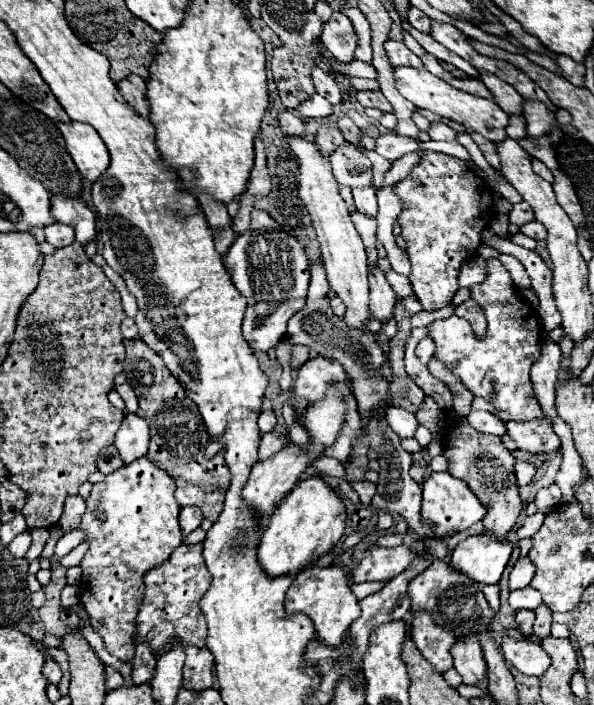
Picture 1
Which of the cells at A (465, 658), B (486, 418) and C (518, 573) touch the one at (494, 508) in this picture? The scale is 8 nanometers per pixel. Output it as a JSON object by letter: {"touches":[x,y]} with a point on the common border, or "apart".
{"A":"apart","B":{"touches":[480,432]},"C":"apart"}

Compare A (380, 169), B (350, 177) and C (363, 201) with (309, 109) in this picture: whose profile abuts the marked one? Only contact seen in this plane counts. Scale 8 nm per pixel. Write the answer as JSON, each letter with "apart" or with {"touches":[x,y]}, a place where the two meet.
{"A":"apart","B":"apart","C":"apart"}

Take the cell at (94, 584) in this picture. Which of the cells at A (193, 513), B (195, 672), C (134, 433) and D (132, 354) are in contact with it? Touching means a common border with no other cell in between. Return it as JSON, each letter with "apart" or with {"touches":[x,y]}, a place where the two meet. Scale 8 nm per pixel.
{"A":{"touches":[179,524]},"B":{"touches":[144,586]},"C":{"touches":[135,460]},"D":{"touches":[169,475]}}

